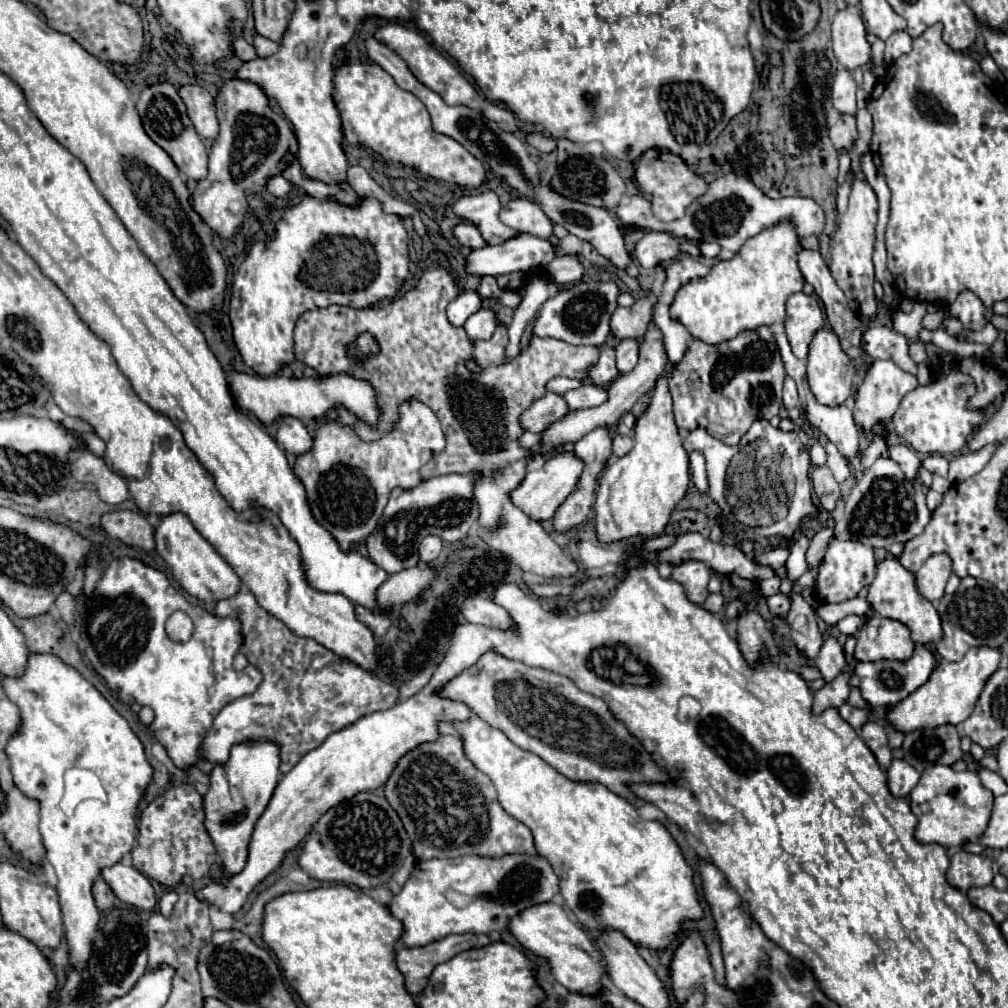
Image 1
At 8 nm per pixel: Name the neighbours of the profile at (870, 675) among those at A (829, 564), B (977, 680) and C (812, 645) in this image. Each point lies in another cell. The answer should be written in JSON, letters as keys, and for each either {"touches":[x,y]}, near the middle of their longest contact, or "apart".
{"A":"apart","B":{"touches":[918,686]},"C":"apart"}

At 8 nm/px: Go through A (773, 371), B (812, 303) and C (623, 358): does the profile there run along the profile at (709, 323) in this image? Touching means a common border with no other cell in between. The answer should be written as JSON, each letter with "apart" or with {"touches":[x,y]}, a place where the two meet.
{"A":{"touches":[730,338]},"B":{"touches":[785,303]},"C":"apart"}

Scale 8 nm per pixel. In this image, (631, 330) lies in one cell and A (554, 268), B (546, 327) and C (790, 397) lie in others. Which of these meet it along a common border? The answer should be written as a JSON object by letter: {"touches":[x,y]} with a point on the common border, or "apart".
{"A":"apart","B":{"touches":[610,321]},"C":"apart"}

